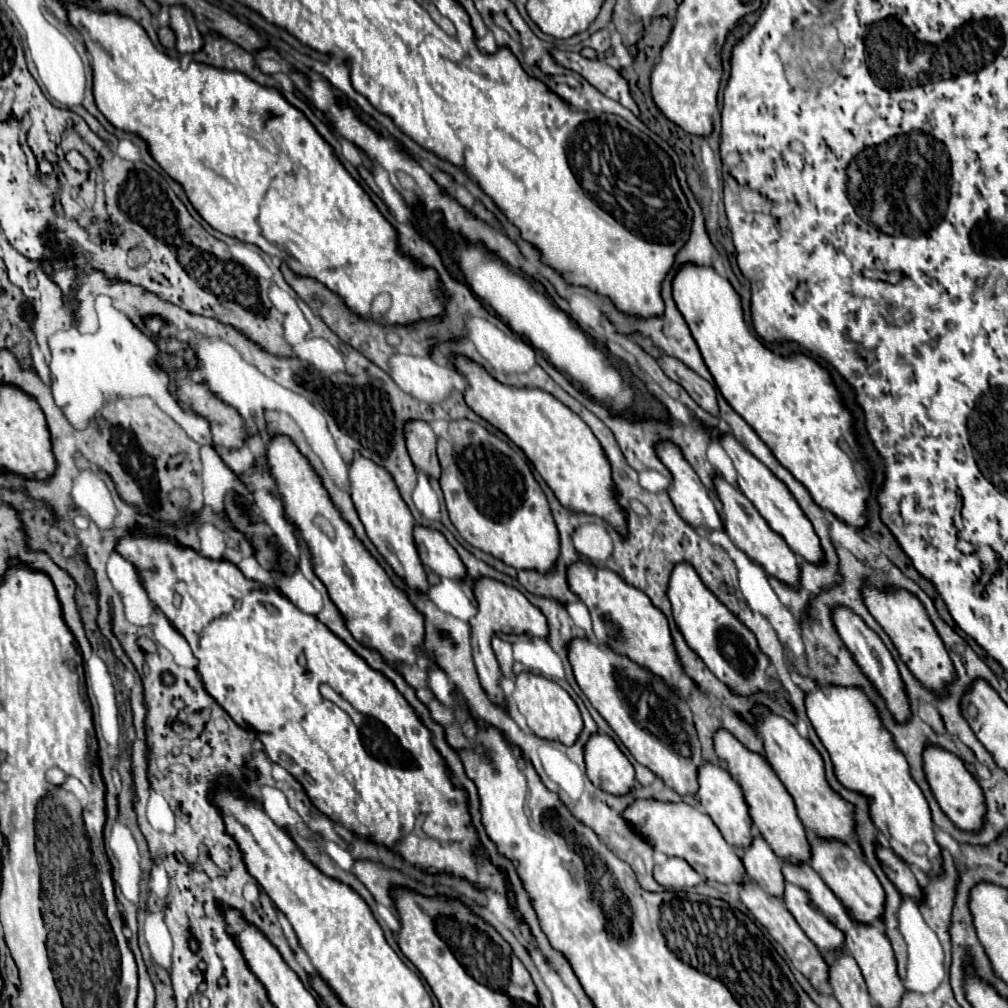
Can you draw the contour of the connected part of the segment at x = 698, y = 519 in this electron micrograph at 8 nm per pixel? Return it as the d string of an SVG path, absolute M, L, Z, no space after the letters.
M664 442L658 446L658 456L660 460L668 466L668 470L672 472L672 488L670 488L670 500L674 502L676 506L676 512L692 526L692 528L708 528L708 530L724 530L724 524L722 524L722 518L706 490L706 486L700 482L698 474L692 470L692 466L684 460L682 452L678 446L670 444L670 442Z

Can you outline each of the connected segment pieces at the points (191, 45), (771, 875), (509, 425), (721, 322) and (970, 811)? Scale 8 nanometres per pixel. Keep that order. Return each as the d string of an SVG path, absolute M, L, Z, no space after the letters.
M170 6L170 28L176 32L176 38L178 38L176 48L180 54L192 56L204 44L192 12L184 6Z
M756 836L752 846L746 848L742 854L744 868L748 876L768 894L782 898L784 896L784 876L780 870L780 858L772 852L762 836Z
M456 356L454 364L468 380L468 390L464 392L466 404L488 424L504 432L526 454L560 504L568 512L594 514L606 520L622 538L626 538L626 514L618 504L610 462L584 420L548 392L500 384L482 366L464 356Z
M692 264L682 266L672 282L672 290L674 290L676 306L682 312L684 320L688 322L692 336L698 342L698 348L704 356L704 362L710 368L716 386L722 392L722 396L728 400L728 404L754 428L754 432L762 438L762 442L772 450L776 460L786 470L790 470L798 482L806 486L812 500L822 510L834 514L838 520L846 522L848 526L864 528L868 524L866 502L870 494L864 492L854 472L852 452L860 450L860 444L854 434L856 418L844 406L842 396L834 386L828 370L824 370L816 360L808 358L802 352L782 356L766 348L762 340L744 322L744 310L738 292L714 268L692 266Z
M928 746L924 752L924 770L928 784L944 810L944 814L964 832L980 832L980 826L984 826L984 792L980 790L980 784L972 774L966 770L964 762L954 756L952 752L946 752L936 746Z

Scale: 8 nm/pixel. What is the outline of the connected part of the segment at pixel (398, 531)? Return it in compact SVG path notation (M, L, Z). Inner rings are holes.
M354 458L350 466L350 480L352 480L352 500L360 514L360 520L366 528L368 538L376 546L376 550L382 554L382 558L390 564L394 574L402 578L402 582L420 594L428 592L428 574L426 568L418 556L416 544L414 544L414 516L410 514L406 502L402 500L392 476L378 464L374 464L368 458Z

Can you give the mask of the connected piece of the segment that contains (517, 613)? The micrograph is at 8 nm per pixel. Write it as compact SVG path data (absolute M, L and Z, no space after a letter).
M490 578L478 580L476 588L474 588L474 594L476 594L476 600L478 600L478 614L470 622L470 626L472 626L474 664L476 664L476 672L478 672L478 678L480 678L480 686L484 688L484 692L488 694L492 704L508 710L508 702L504 698L504 690L502 690L502 684L500 684L502 682L500 680L500 670L498 670L498 664L494 660L490 638L496 632L506 632L506 634L528 634L528 636L546 640L548 638L548 622L546 622L544 614L534 604L530 604L528 598L522 592L518 592L516 588L506 586L502 582L496 582L496 580L490 580Z

